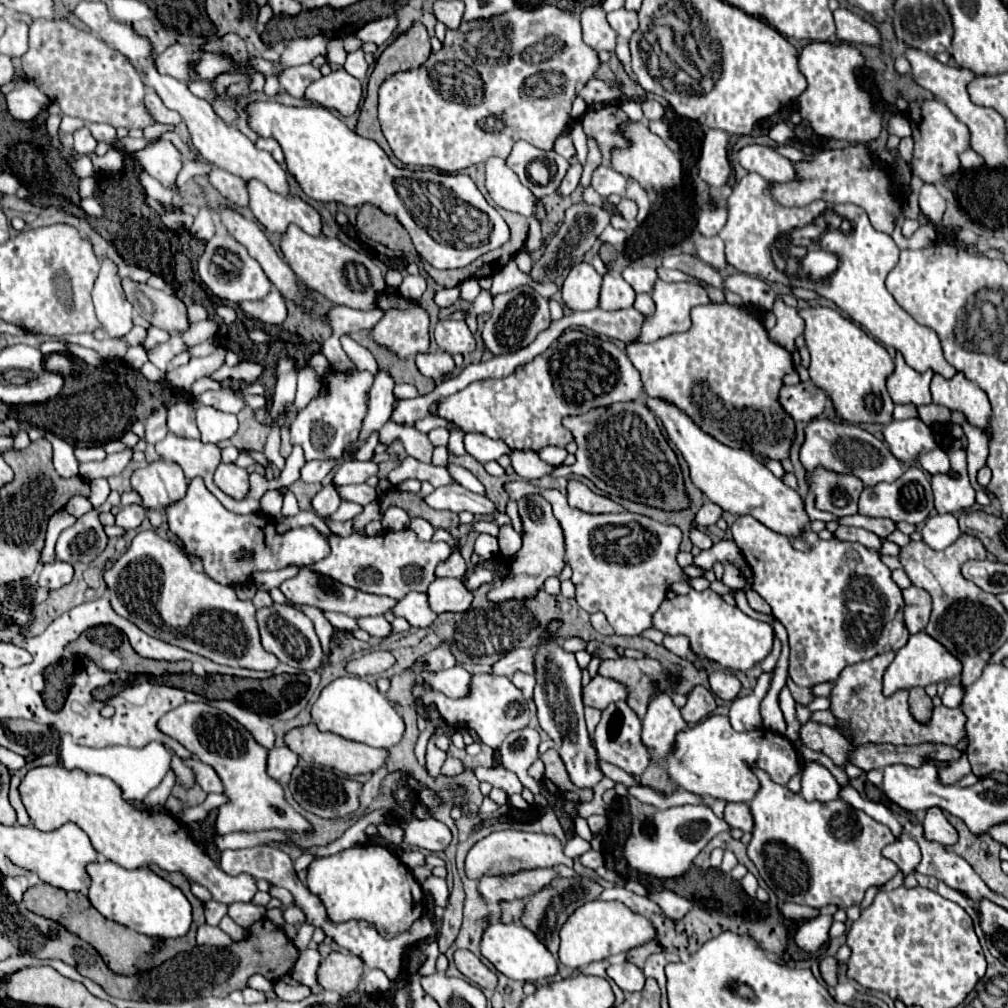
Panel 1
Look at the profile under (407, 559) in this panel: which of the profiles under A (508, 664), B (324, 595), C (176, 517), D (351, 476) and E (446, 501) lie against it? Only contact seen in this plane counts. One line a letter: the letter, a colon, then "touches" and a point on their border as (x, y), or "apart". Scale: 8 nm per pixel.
A: apart
B: touches (348, 585)
C: touches (325, 556)
D: apart
E: apart

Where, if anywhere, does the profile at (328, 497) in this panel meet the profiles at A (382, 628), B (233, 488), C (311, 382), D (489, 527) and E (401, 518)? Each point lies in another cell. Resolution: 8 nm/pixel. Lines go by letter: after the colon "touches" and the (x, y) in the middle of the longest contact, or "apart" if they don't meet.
A: apart
B: apart
C: apart
D: apart
E: apart

